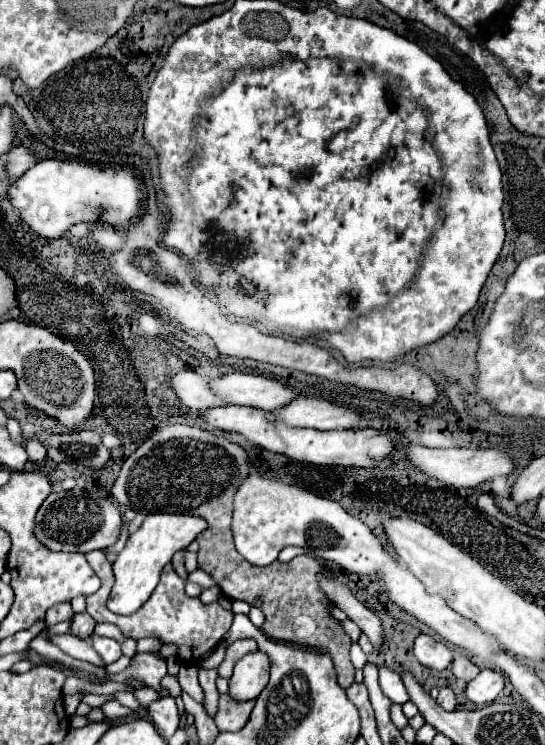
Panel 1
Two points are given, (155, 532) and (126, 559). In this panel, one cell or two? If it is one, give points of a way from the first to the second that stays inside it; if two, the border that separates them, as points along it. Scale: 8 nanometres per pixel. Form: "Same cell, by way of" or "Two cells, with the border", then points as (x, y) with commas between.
Same cell, by way of (136, 556)

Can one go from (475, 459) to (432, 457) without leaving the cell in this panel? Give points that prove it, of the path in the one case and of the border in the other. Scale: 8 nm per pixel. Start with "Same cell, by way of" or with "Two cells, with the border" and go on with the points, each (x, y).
Same cell, by way of (475, 462)

